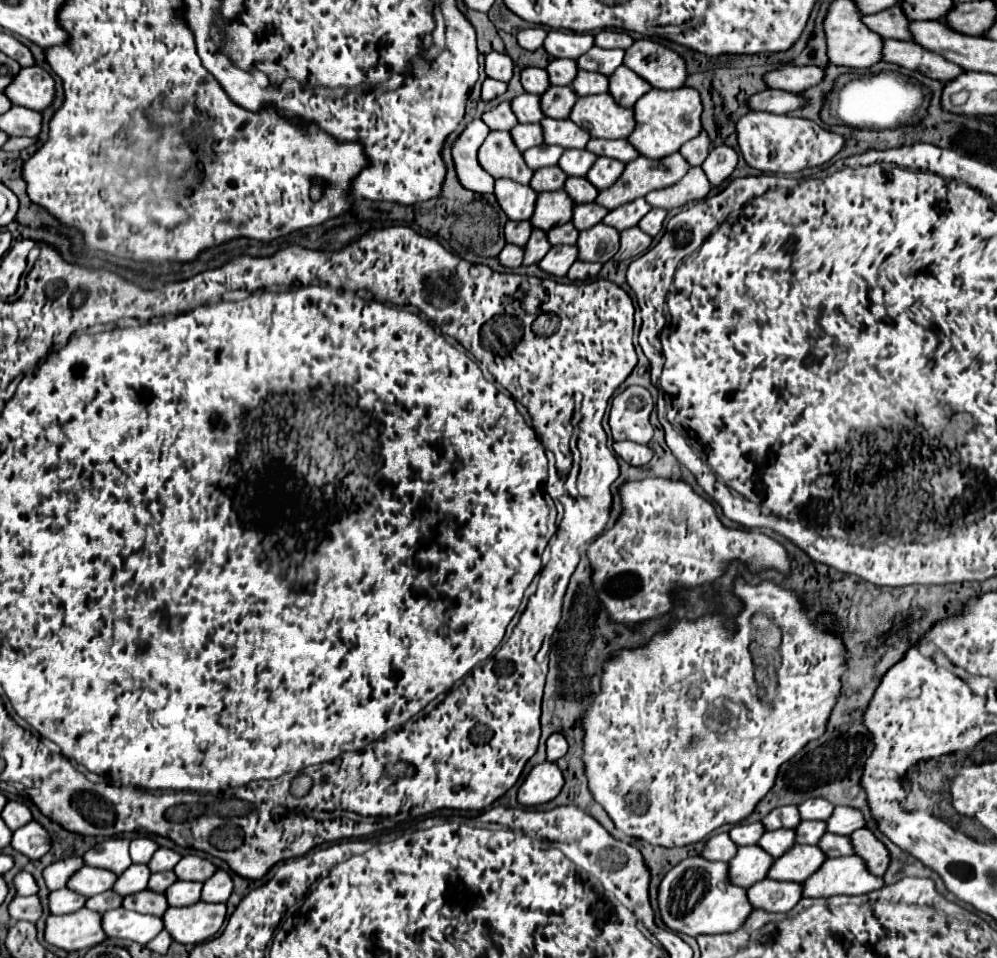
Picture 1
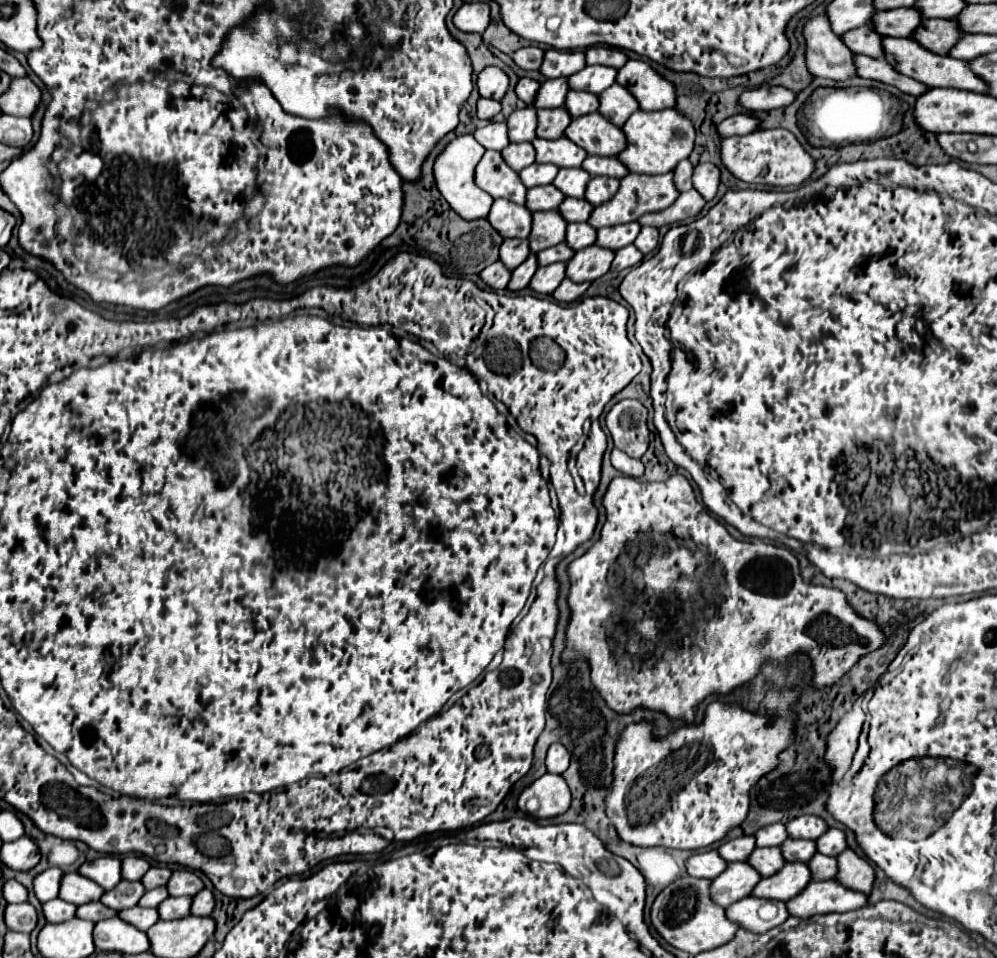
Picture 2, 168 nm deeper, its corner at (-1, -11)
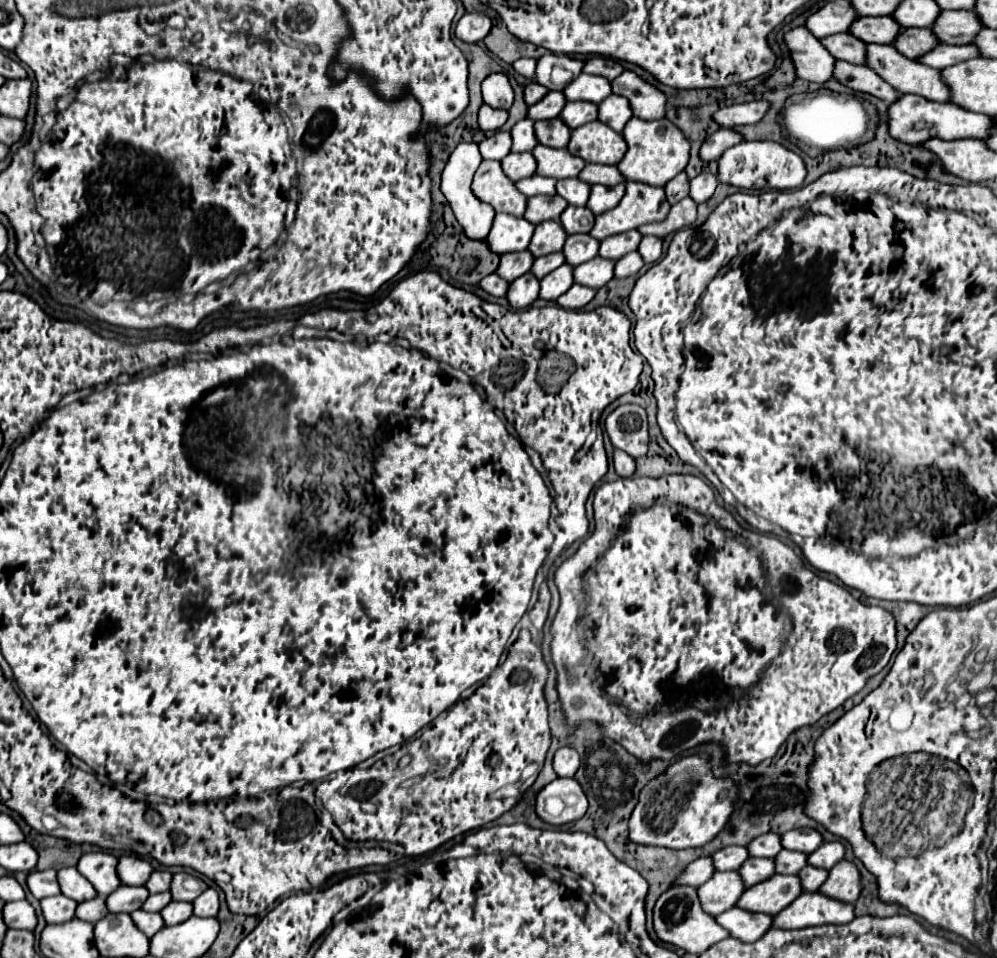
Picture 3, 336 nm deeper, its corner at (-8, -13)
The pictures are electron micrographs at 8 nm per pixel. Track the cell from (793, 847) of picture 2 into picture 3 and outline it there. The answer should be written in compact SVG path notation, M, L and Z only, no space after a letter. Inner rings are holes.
M781 849L775 857L775 873L781 875L797 875L807 865L807 855L799 851Z

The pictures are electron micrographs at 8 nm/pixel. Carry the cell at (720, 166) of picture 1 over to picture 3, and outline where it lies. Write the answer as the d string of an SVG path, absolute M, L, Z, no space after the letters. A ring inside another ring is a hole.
M701 173L695 179L691 179L689 197L695 203L703 203L703 201L707 201L713 195L715 187L717 187L717 177L715 175L709 175L709 173Z

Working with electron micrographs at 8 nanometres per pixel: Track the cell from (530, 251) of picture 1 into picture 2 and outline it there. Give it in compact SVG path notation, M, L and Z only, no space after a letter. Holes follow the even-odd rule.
M530 253L528 259L512 271L512 279L510 279L510 283L508 283L508 289L510 289L510 291L524 289L524 287L530 283L532 275L536 273L536 269L538 269L538 265L536 265L536 255Z

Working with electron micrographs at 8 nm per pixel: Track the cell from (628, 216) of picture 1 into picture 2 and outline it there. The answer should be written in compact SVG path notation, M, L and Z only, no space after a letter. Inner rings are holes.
M632 221L632 225L616 225L612 229L598 229L596 245L618 251L624 245L634 243L638 233L640 233L640 223L638 221Z

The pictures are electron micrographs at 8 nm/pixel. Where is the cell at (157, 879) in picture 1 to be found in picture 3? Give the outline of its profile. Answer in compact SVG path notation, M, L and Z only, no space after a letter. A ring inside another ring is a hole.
M155 893L155 895L149 895L147 901L143 903L143 909L145 911L161 911L165 905L171 903L171 893Z

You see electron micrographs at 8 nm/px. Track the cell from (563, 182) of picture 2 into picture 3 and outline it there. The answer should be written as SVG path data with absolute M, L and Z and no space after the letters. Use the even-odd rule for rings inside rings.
M561 179L557 181L557 193L575 207L587 205L589 199L589 185L583 183L581 179Z

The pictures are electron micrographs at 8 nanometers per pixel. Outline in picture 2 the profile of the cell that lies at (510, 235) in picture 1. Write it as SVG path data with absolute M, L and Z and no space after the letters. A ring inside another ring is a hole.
M504 239L504 243L500 245L500 261L510 271L514 271L520 263L524 263L528 253L530 253L528 239Z

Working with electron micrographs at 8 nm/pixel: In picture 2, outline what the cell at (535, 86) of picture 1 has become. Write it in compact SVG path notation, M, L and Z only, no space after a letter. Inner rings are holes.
M522 77L522 79L518 81L518 85L516 85L516 95L518 95L526 105L534 105L538 87L540 87L538 81L528 79L528 77Z

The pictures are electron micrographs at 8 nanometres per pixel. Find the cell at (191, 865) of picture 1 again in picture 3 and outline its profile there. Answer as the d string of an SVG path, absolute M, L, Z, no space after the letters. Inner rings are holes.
M181 871L173 875L173 883L171 883L171 895L175 901L193 901L197 899L203 891L207 889L207 883Z

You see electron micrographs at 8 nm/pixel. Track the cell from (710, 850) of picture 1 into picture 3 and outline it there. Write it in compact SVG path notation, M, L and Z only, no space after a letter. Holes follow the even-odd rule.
M699 857L695 861L691 861L685 869L683 875L679 875L679 879L675 879L675 885L691 885L691 887L699 887L703 885L711 875L715 873L711 857Z

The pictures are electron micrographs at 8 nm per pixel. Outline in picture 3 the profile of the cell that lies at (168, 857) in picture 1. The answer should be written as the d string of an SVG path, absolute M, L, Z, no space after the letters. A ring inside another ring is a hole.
M153 871L149 881L145 883L145 887L149 889L149 893L161 893L161 891L169 891L171 885L171 873L169 871Z

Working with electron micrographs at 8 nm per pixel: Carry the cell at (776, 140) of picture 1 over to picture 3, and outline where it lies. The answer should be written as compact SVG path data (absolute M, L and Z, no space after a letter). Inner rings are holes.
M743 141L727 149L721 155L719 167L717 167L719 183L727 183L737 189L757 189L757 191L795 189L803 183L805 175L807 175L807 169L801 157L775 141Z

